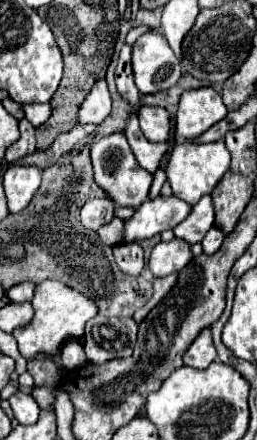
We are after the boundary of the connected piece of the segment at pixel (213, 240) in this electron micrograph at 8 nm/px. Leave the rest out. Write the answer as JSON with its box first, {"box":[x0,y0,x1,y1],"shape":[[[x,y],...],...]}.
{"box":[202,226,224,254],"shape":[[[212,226],[212,228],[208,230],[208,234],[204,236],[204,240],[202,240],[204,252],[206,252],[206,254],[214,254],[214,252],[220,248],[222,240],[224,240],[224,232],[222,232],[218,226]]]}

